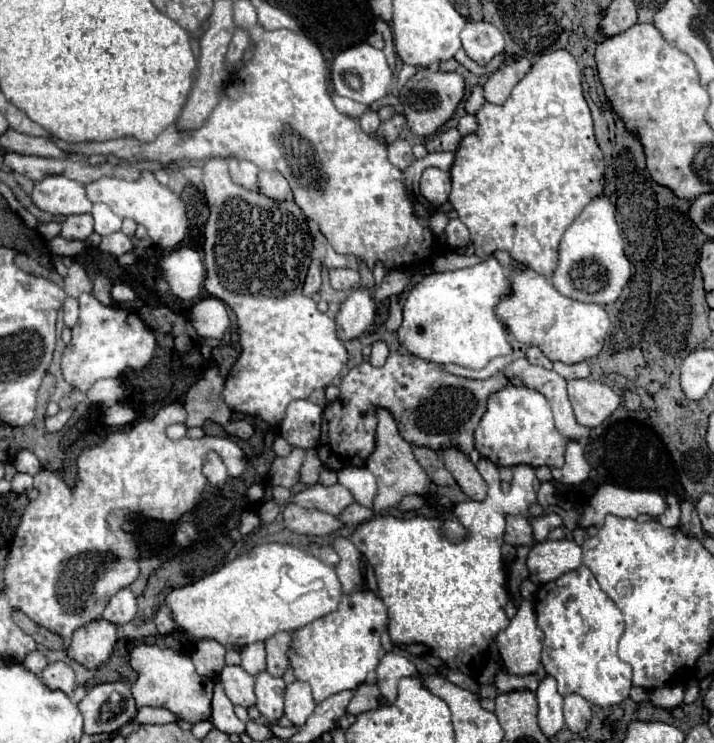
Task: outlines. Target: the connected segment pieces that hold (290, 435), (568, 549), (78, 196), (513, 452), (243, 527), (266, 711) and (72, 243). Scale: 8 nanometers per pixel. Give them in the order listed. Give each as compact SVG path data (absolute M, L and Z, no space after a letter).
M292 400L286 408L286 418L282 422L282 436L298 448L312 448L320 438L322 426L322 406L310 400Z
M562 538L562 540L544 540L544 542L538 542L530 550L526 564L528 564L528 570L530 570L530 580L534 584L546 584L546 582L556 580L564 572L576 570L582 564L582 548L574 540L566 540L566 538Z
M46 176L36 182L32 192L32 202L50 212L50 214L88 214L92 210L92 202L86 196L84 184L76 180L66 180L64 176Z
M508 384L506 388L494 392L486 404L486 412L474 432L476 450L492 460L496 466L550 466L560 468L564 464L566 438L556 430L552 420L552 410L548 400L526 386Z
M244 510L242 516L240 516L240 534L242 534L242 536L250 534L258 524L260 524L258 514L252 512L252 510Z
M258 672L256 674L256 706L258 710L272 720L278 720L284 712L284 690L286 684L282 678L274 678L268 672Z
M56 236L48 242L48 248L52 254L58 254L58 256L76 256L84 250L84 242L80 240L66 240L62 236Z

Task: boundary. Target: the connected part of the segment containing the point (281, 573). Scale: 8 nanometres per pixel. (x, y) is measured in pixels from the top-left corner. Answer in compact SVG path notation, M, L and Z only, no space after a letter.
M262 544L224 564L220 570L200 578L198 582L170 590L166 594L166 606L172 612L172 620L190 636L198 640L216 640L224 646L244 646L258 640L266 640L276 632L292 632L310 624L312 620L334 612L340 602L340 596L342 586L332 566L326 566L322 560L288 544Z

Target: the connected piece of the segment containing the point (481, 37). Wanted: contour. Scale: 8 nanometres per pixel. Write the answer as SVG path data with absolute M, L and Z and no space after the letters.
M468 22L462 30L462 48L468 58L486 66L496 54L504 52L504 36L488 22Z

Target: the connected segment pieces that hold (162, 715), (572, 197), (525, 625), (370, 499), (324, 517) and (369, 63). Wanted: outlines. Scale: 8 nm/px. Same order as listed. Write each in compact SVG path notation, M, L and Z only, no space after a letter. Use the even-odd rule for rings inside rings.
M140 708L134 716L134 720L130 722L138 722L138 724L170 724L170 722L178 722L178 716L172 714L166 708Z
M556 50L556 52L550 52L550 54L544 54L540 56L530 72L512 88L508 100L500 106L494 106L494 104L484 104L476 116L478 116L478 124L480 128L474 132L474 134L468 134L462 138L458 150L456 150L456 160L450 168L450 176L452 176L452 190L450 190L450 196L448 196L448 202L452 204L452 208L458 212L458 218L468 226L470 230L470 238L472 238L472 244L476 248L476 256L480 258L486 258L490 256L492 252L496 250L506 250L516 262L520 262L522 266L546 276L546 278L552 278L554 274L554 268L558 266L558 244L566 232L566 228L576 220L576 216L584 210L584 206L594 200L596 196L602 194L604 190L604 158L602 158L602 150L598 148L598 142L594 138L594 126L592 126L592 116L590 116L590 108L582 96L582 72L574 60L572 54L568 54L568 50Z
M522 600L508 628L498 632L496 636L496 646L500 650L506 670L518 676L534 674L540 666L542 640L544 636L536 624L534 604Z
M348 466L336 472L338 482L346 486L354 500L366 508L372 508L376 496L376 478L366 466Z
M288 504L282 512L284 526L298 534L308 536L326 536L330 532L336 532L340 528L340 520L336 516L330 516L320 510L302 508L296 504Z
M358 44L354 48L348 48L344 52L340 52L332 64L332 82L334 82L334 90L340 94L340 96L346 96L354 102L362 102L366 106L370 106L372 102L384 98L388 92L390 92L390 82L392 82L392 72L386 64L386 56L382 50L378 48L372 48L370 44ZM348 74L356 74L362 82L362 86L358 90L354 90L348 82L346 82L346 76Z

